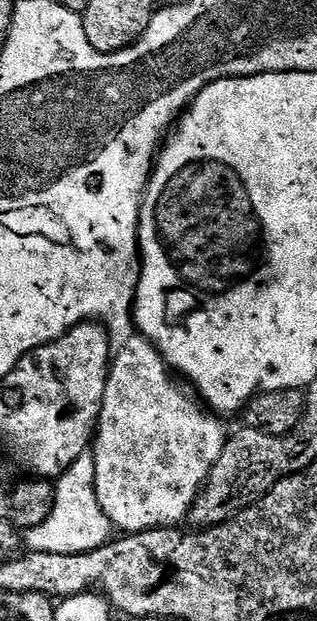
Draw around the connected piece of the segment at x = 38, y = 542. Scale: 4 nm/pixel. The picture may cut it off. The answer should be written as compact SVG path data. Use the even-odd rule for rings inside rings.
M91 453L78 456L74 464L61 478L54 482L52 511L42 524L27 531L22 542L28 550L38 552L58 552L59 554L81 554L97 550L109 541L114 527L102 512L96 495L96 469Z

